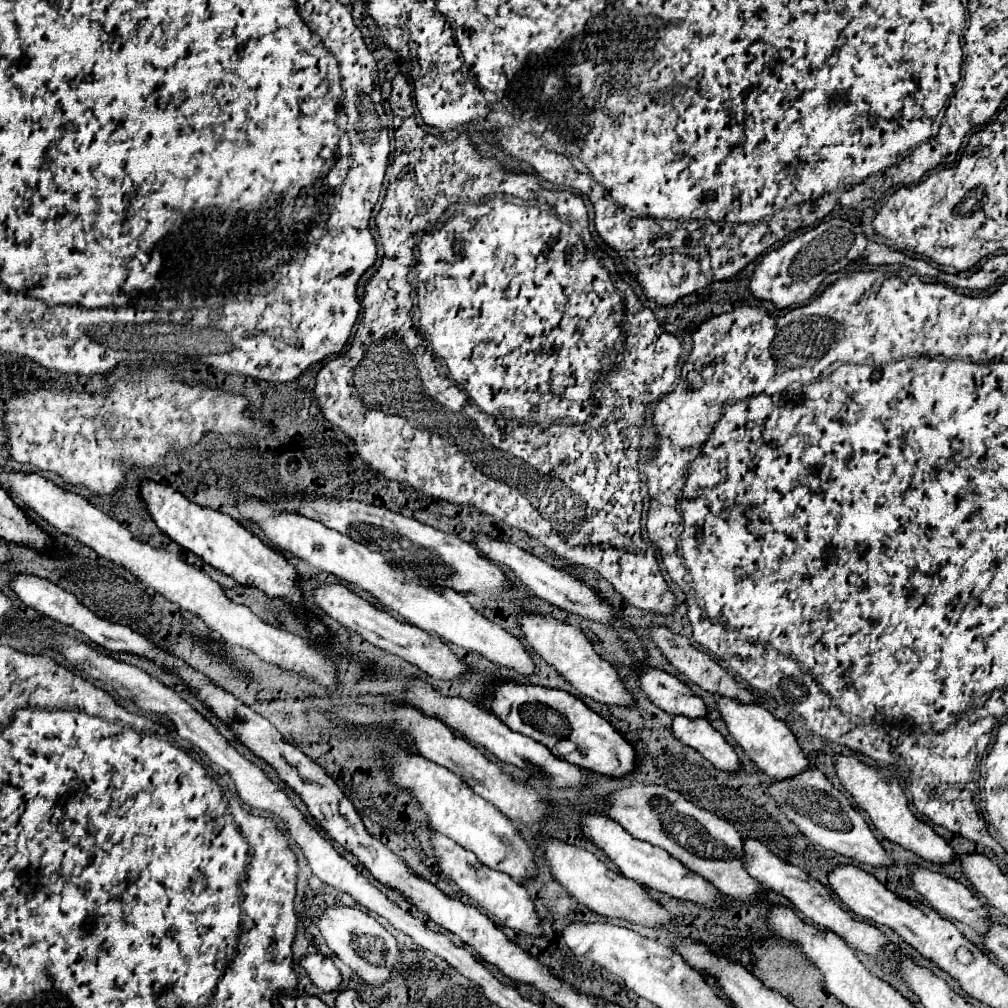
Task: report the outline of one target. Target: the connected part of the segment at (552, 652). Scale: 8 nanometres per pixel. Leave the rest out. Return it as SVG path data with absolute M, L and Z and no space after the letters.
M522 616L522 632L526 636L526 640L530 642L530 646L534 648L534 652L538 656L542 656L548 664L552 664L578 692L582 692L584 696L608 704L608 706L634 706L636 698L630 694L630 690L626 688L626 684L622 682L622 678L618 676L618 672L606 662L602 660L592 644L586 640L586 636L582 634L580 628L558 622L550 616Z

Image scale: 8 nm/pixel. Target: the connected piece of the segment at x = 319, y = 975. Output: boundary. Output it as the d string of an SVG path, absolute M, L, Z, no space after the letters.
M304 954L300 958L300 966L306 970L312 984L316 984L322 992L338 990L340 980L342 980L340 970L324 954Z

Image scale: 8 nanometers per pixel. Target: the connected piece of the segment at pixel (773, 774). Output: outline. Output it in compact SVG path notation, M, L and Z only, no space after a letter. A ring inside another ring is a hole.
M718 698L718 710L720 710L730 734L736 738L736 742L742 746L742 750L772 780L776 780L776 782L788 780L788 778L794 778L794 776L810 770L810 762L808 762L806 754L802 752L802 748L798 746L792 730L782 720L774 718L760 704L740 704L736 700ZM778 756L782 756L784 760L780 760Z

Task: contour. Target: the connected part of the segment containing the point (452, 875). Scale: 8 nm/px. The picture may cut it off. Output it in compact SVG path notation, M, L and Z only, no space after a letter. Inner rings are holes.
M432 832L432 846L436 850L436 856L438 856L438 862L440 862L444 876L454 880L462 888L462 892L466 892L466 896L470 896L472 902L478 902L488 914L492 914L500 926L520 930L528 936L542 936L540 916L538 916L534 902L532 902L532 896L524 888L524 884L514 882L504 872L498 872L498 870L484 866L482 862L478 862L478 858L472 852L468 852L466 848L462 848L454 840L450 840L438 832Z

